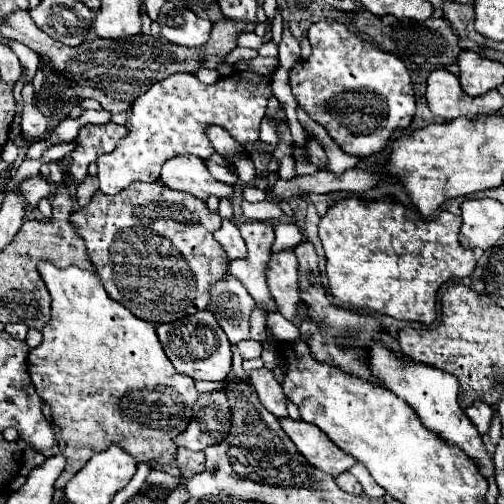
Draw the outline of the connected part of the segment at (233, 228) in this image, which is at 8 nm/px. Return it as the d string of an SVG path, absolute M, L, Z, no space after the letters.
M222 220L222 228L214 234L214 238L216 238L216 240L220 242L220 246L224 248L228 262L248 256L246 244L244 244L244 240L242 240L242 236L240 236L240 230L238 230L238 226L236 226L232 220Z

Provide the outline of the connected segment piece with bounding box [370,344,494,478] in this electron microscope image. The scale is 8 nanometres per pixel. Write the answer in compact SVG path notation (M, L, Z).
M374 344L370 352L370 370L372 374L382 380L382 384L392 390L396 396L400 396L404 402L410 404L410 408L418 414L426 430L434 432L440 440L444 440L450 446L458 446L478 468L478 472L484 478L494 476L494 462L492 456L488 456L482 438L476 430L476 426L466 418L466 412L458 406L458 380L452 374L446 374L444 370L422 366L416 362L402 364L392 352L388 352L382 344Z

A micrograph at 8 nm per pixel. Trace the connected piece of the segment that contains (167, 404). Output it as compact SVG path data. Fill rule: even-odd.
M40 262L38 264L38 270L50 290L50 296L52 296L52 316L48 320L48 324L42 328L42 344L38 348L32 348L30 354L28 354L28 374L34 382L34 388L38 392L38 396L42 400L46 400L50 404L50 410L52 410L52 420L60 426L60 432L62 432L62 440L64 440L64 454L66 454L66 468L64 472L60 474L60 478L56 480L54 488L56 490L64 490L68 480L98 452L104 452L110 444L118 444L122 448L128 450L128 454L136 460L136 462L154 462L158 466L168 466L168 464L174 464L176 462L176 442L174 438L180 436L188 424L190 424L190 418L194 416L192 412L192 406L194 402L198 400L198 392L194 388L194 380L192 378L186 378L186 376L180 376L174 366L170 366L170 360L166 358L160 342L158 342L158 336L156 336L156 330L154 330L154 324L150 322L144 322L140 318L136 318L134 314L130 314L130 310L126 310L122 304L114 302L110 296L106 296L106 290L102 290L102 282L100 278L90 272L90 270L82 270L82 268L76 268L76 266L70 266L70 268L56 268L54 264L50 262Z

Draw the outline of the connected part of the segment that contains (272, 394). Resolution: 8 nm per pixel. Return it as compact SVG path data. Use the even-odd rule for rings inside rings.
M268 368L252 370L250 380L252 380L252 386L254 386L262 406L266 410L270 410L276 418L286 418L288 416L288 412L286 412L286 396L284 396L282 386L274 380L272 370L268 370Z

